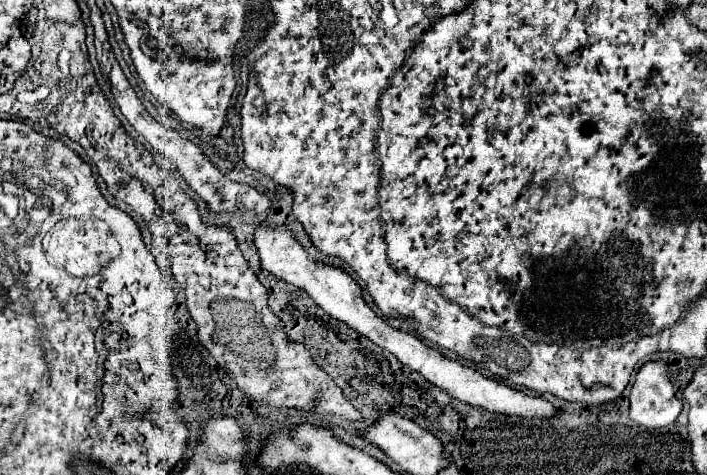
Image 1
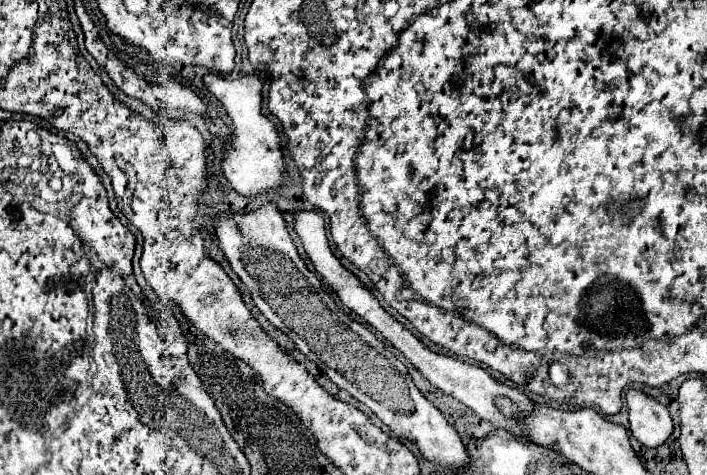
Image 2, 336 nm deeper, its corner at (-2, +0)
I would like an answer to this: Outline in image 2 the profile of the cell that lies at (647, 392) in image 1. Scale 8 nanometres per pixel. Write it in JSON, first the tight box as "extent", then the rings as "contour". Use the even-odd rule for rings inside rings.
{"extent":[625,389,673,447],"contour":[[[629,389],[625,399],[629,409],[631,435],[645,447],[663,445],[673,433],[673,419],[669,409],[657,399],[635,389]]]}

